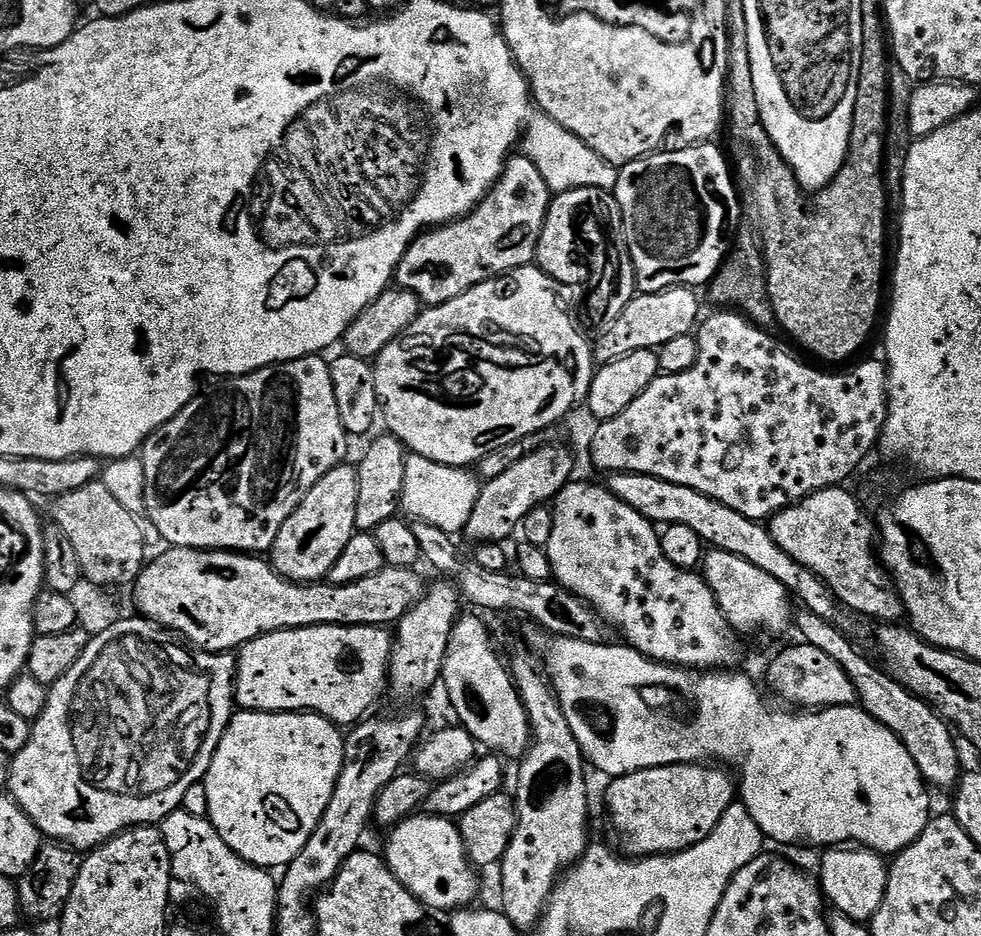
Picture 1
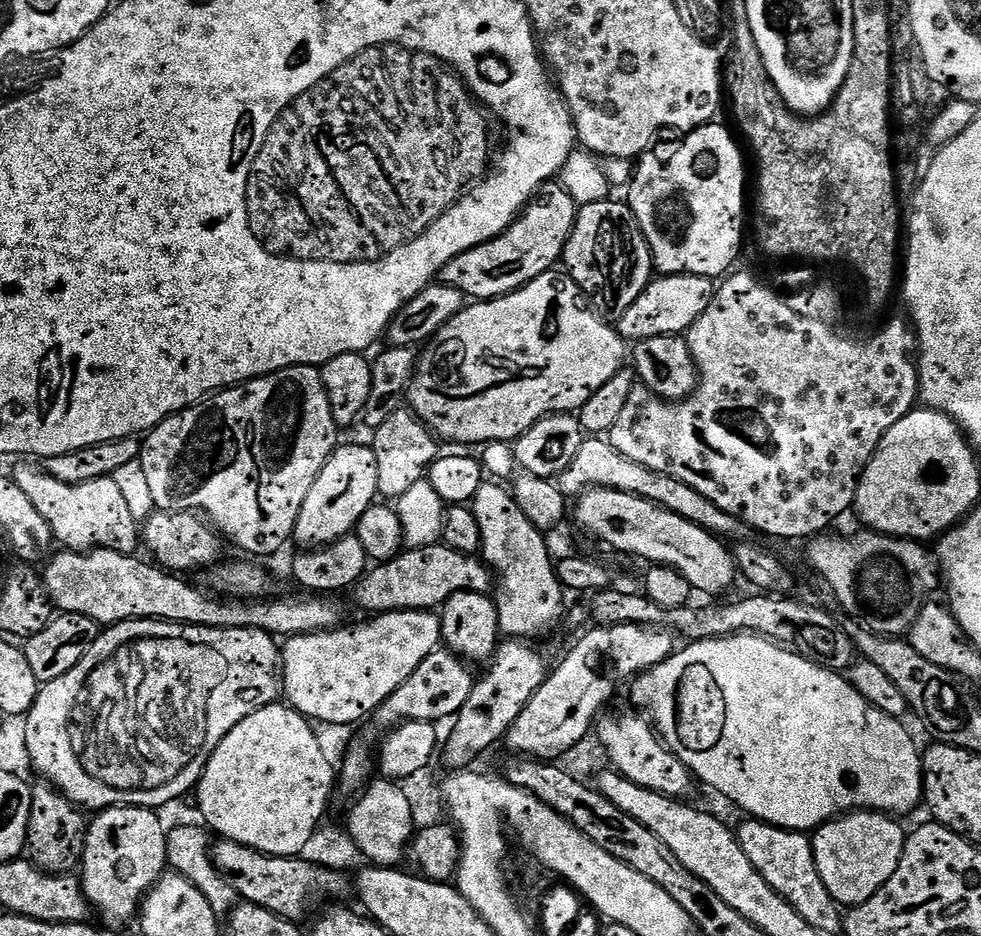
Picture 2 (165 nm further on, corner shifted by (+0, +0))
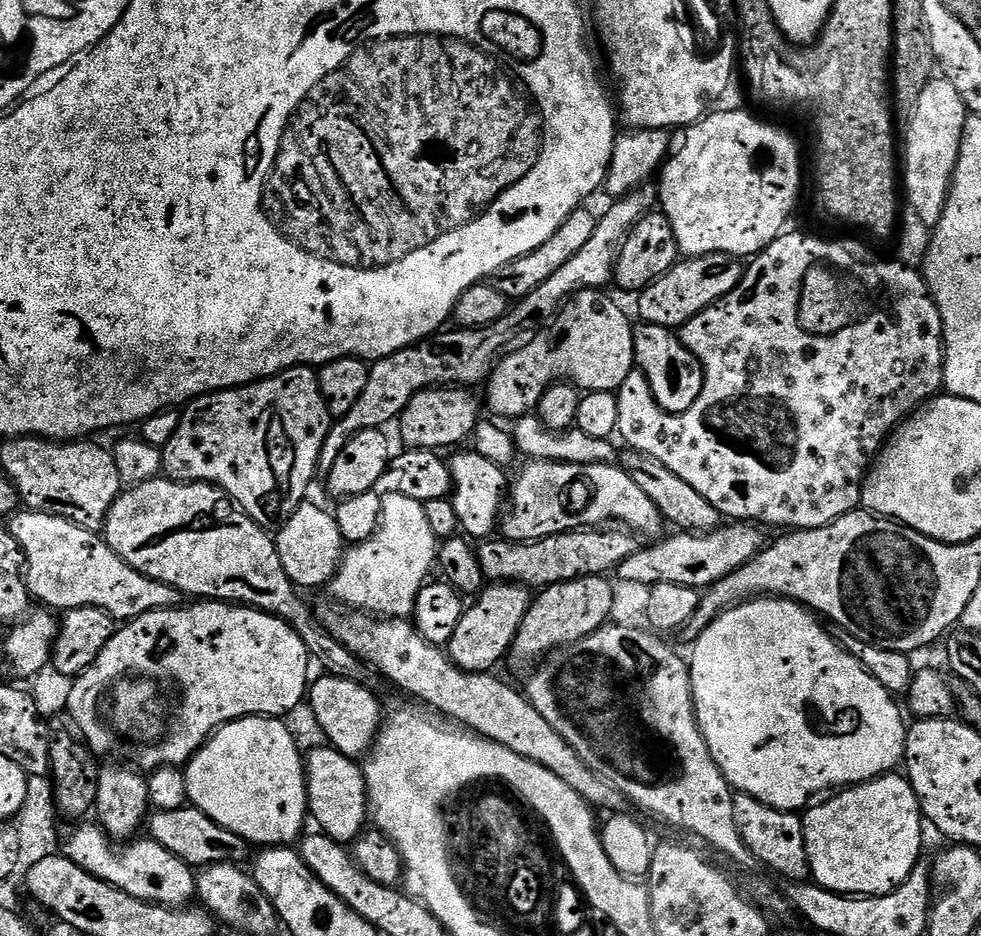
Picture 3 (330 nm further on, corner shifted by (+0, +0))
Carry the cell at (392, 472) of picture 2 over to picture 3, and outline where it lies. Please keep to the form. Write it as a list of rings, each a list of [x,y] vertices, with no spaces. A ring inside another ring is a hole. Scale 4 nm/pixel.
[[[437,386],[419,392],[400,415],[398,427],[400,436],[409,449],[443,450],[451,444],[460,444],[475,433],[477,424],[482,419],[480,408],[471,396],[471,391],[461,390],[456,386]]]

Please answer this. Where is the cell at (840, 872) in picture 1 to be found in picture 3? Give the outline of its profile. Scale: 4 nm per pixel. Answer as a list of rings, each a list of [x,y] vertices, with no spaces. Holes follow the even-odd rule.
[[[885,774],[865,784],[851,785],[829,795],[825,804],[813,803],[803,813],[808,871],[820,887],[842,896],[885,896],[902,886],[921,863],[920,847],[924,844],[926,824],[912,783],[903,775],[896,775]]]

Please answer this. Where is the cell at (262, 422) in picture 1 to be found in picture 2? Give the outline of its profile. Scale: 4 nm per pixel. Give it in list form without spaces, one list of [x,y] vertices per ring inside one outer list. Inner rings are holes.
[[[296,364],[292,368],[271,372],[268,376],[257,376],[256,379],[249,380],[246,384],[225,388],[182,412],[167,416],[157,428],[152,429],[143,437],[140,446],[140,461],[159,511],[203,514],[227,539],[229,536],[244,551],[241,553],[251,554],[253,557],[268,556],[271,552],[278,551],[287,540],[293,539],[298,514],[302,510],[302,502],[306,502],[306,494],[310,494],[310,486],[314,486],[322,466],[326,466],[326,462],[338,447],[336,435],[338,435],[338,429],[334,422],[334,414],[330,414],[330,398],[326,398],[326,386],[320,377],[319,367],[310,364]]]

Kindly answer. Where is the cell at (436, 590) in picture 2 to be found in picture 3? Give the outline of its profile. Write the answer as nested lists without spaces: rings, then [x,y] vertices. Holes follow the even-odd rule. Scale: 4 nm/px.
[[[620,526],[577,528],[574,532],[559,532],[541,540],[517,542],[503,538],[488,538],[476,548],[476,557],[484,571],[485,581],[522,584],[532,590],[543,590],[551,584],[577,580],[583,576],[602,576],[619,569],[620,563],[638,547],[631,531]]]

